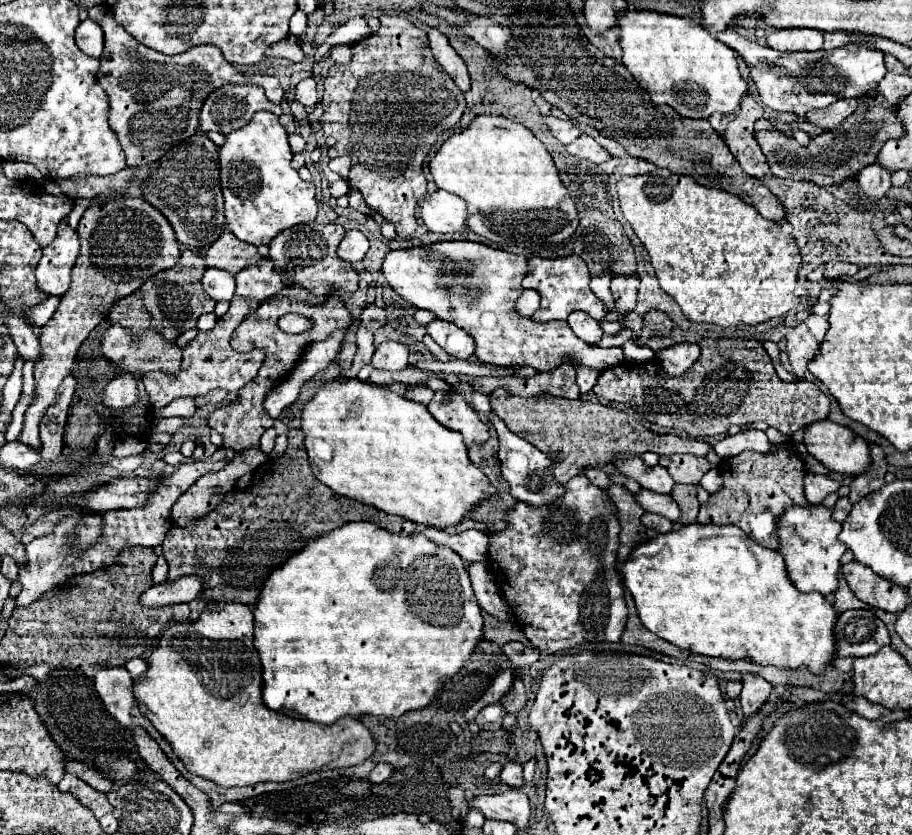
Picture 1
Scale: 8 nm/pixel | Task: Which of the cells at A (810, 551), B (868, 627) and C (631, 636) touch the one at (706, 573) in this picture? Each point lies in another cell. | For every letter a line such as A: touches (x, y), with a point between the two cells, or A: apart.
A: touches (793, 582)
B: touches (833, 636)
C: touches (647, 627)

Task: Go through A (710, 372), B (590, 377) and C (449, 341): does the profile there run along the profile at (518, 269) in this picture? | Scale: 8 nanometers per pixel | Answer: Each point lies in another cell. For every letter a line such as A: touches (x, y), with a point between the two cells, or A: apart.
A: touches (613, 366)
B: touches (588, 366)
C: touches (462, 328)

